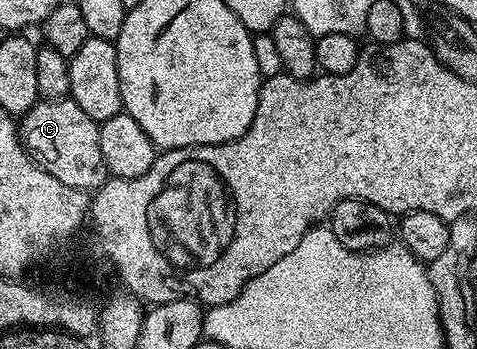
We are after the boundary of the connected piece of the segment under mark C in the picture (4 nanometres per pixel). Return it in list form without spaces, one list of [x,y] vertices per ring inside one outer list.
[[[71,96],[61,97],[59,101],[37,100],[35,107],[29,113],[23,114],[18,129],[22,134],[24,148],[32,160],[50,175],[54,175],[58,183],[66,183],[66,187],[75,189],[95,191],[109,180],[110,174],[102,159],[99,124],[94,119],[90,119],[90,115],[86,115],[86,111],[82,111],[82,107],[78,107],[78,103],[73,101]]]

